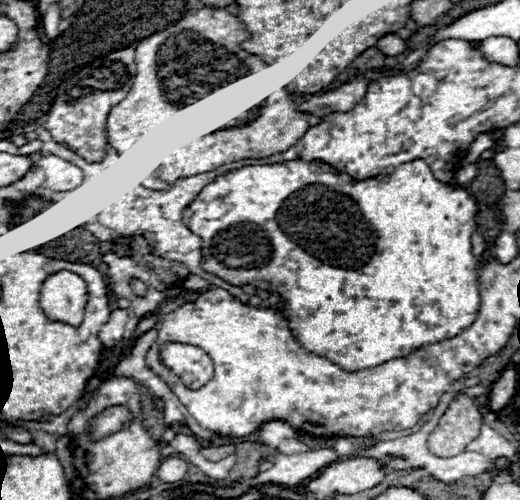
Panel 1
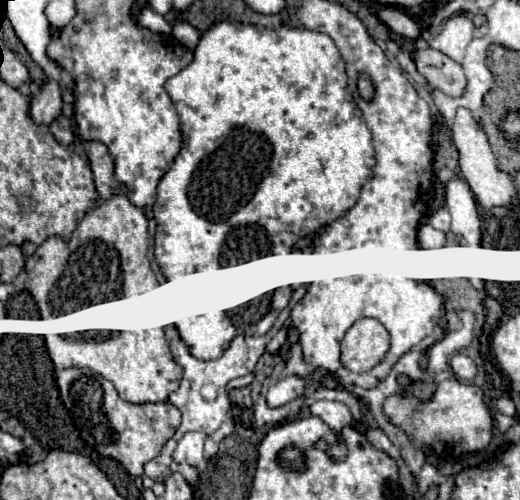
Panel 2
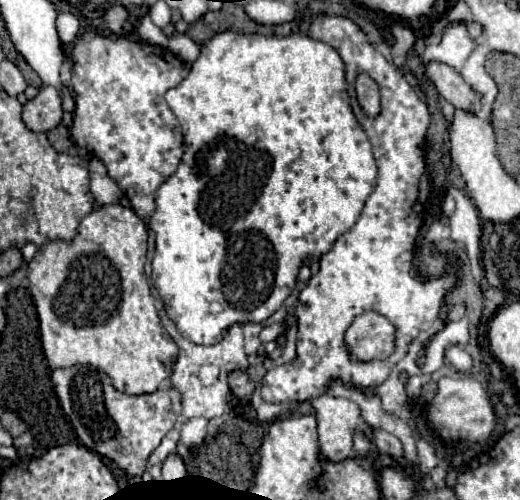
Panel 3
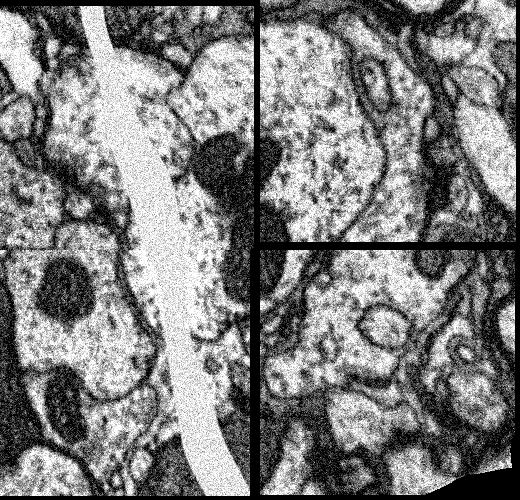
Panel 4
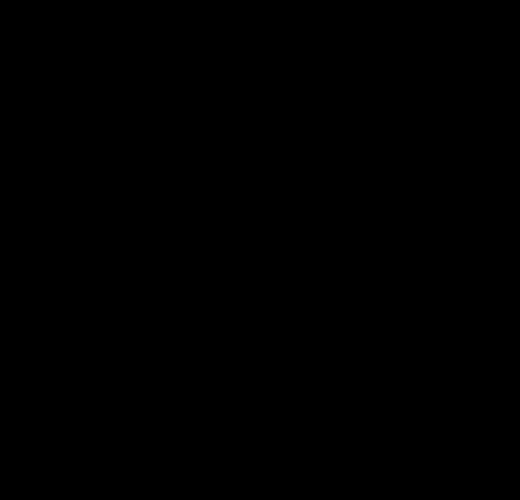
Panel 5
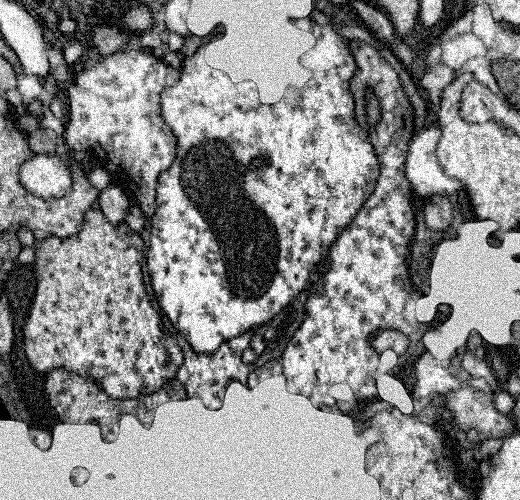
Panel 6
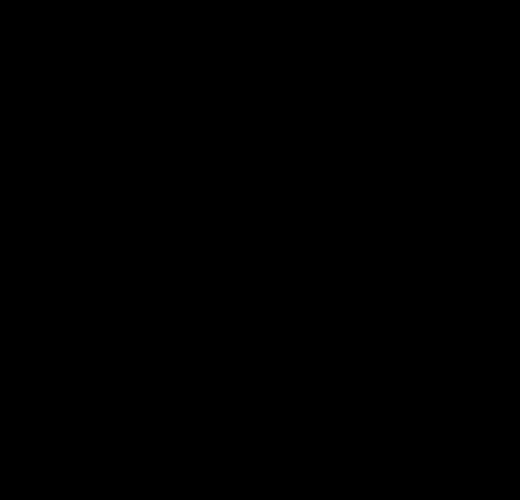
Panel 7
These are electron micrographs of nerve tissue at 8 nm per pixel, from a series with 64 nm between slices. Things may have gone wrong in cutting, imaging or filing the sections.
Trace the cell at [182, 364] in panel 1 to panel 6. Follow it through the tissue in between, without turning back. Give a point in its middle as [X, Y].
[390, 343]

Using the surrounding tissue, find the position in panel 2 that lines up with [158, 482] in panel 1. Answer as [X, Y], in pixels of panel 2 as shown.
[479, 379]

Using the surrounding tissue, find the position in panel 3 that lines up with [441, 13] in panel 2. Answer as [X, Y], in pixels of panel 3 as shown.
[441, 16]

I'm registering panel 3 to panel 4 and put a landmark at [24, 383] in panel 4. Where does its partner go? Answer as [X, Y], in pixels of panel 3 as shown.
[49, 382]

